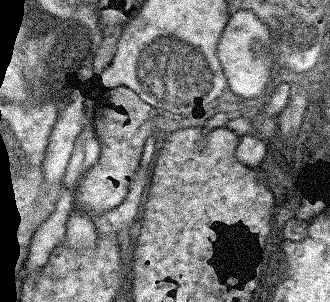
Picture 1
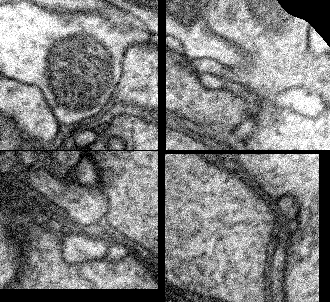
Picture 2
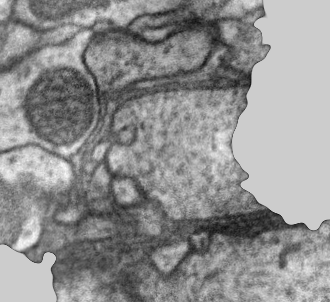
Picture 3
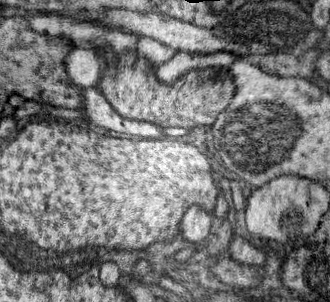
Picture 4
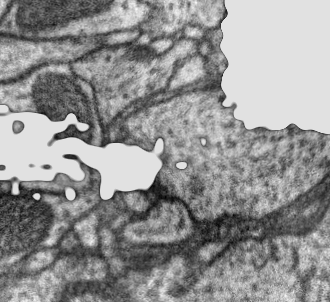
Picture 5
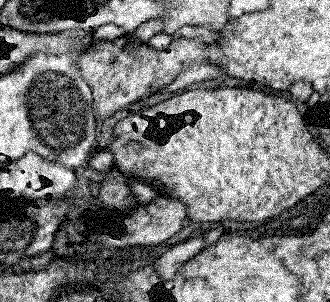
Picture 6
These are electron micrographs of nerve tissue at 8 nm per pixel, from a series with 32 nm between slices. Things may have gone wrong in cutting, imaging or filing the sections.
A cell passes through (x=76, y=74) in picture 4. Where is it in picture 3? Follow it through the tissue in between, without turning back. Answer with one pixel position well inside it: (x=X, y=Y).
(x=228, y=31)

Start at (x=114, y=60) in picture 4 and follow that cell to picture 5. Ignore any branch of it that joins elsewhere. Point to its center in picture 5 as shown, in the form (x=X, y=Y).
(x=119, y=78)

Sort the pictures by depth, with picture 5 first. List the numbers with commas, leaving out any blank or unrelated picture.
5, 6, 2, 3, 1, 4

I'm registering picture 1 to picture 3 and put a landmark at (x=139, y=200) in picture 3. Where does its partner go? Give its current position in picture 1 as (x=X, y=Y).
(x=257, y=164)

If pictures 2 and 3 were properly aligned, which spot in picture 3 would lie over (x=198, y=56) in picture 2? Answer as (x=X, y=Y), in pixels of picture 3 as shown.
(x=129, y=21)

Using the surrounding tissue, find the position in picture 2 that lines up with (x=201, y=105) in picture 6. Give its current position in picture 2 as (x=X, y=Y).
(x=188, y=168)

